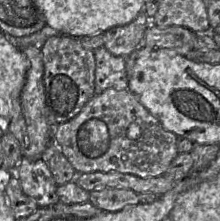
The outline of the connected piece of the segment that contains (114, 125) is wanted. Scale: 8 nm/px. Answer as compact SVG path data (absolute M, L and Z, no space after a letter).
M106 89L94 95L71 120L53 129L53 140L77 173L119 172L143 179L162 176L178 154L177 136L163 128L161 123L128 89Z

